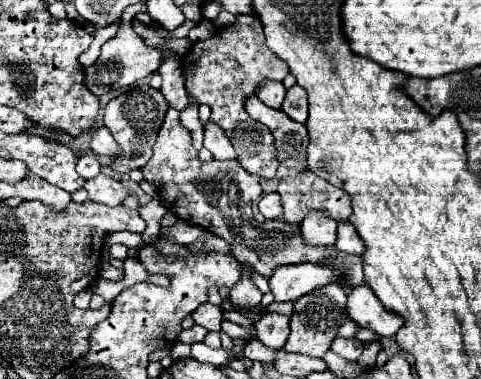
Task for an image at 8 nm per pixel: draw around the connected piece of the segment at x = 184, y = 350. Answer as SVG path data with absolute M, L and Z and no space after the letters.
M176 342L176 345L171 349L171 356L174 361L191 358L191 346L186 343Z

